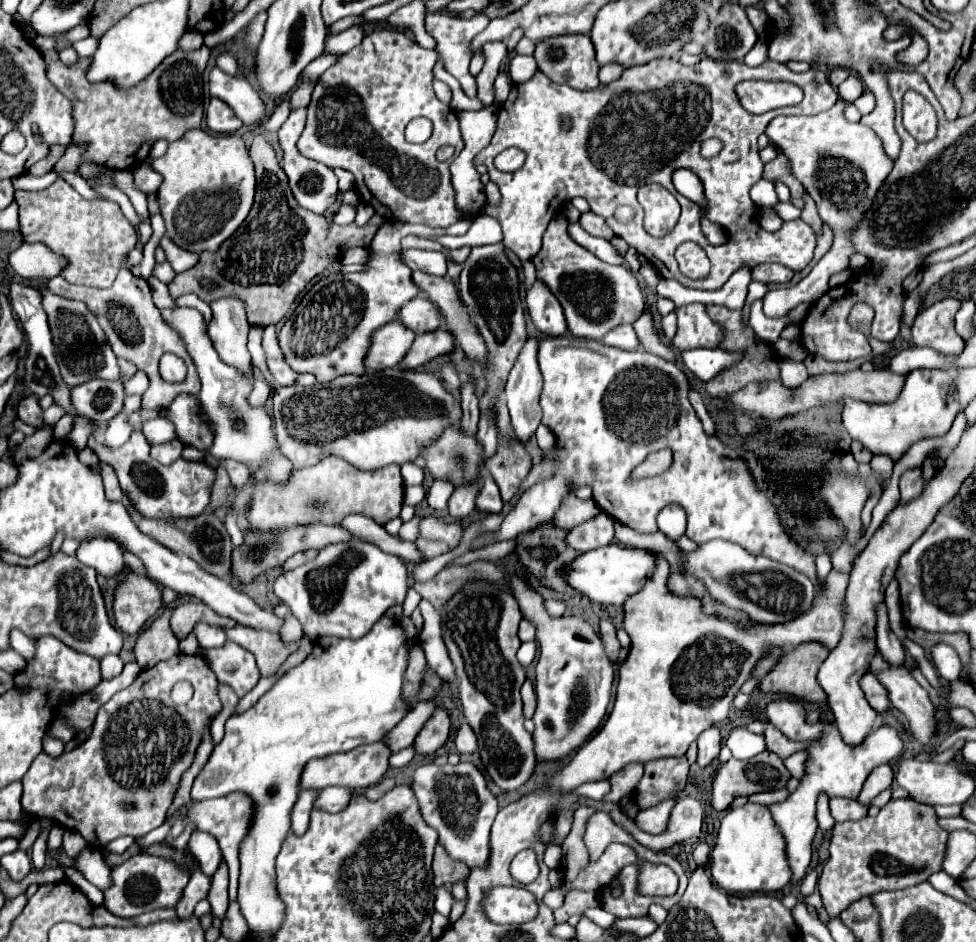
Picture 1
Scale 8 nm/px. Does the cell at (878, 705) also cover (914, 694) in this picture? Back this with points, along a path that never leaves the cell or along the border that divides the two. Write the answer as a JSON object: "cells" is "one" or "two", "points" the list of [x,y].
{"cells":"two","points":[[869,669],[878,677],[882,686],[888,691],[891,708]]}

